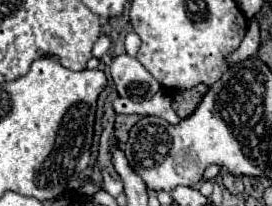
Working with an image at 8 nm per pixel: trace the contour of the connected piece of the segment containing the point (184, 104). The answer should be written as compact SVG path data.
M203 83L195 85L193 89L187 91L175 91L173 93L173 109L179 117L189 117L189 113L193 113L193 109L199 105L201 97L207 93L207 87Z

